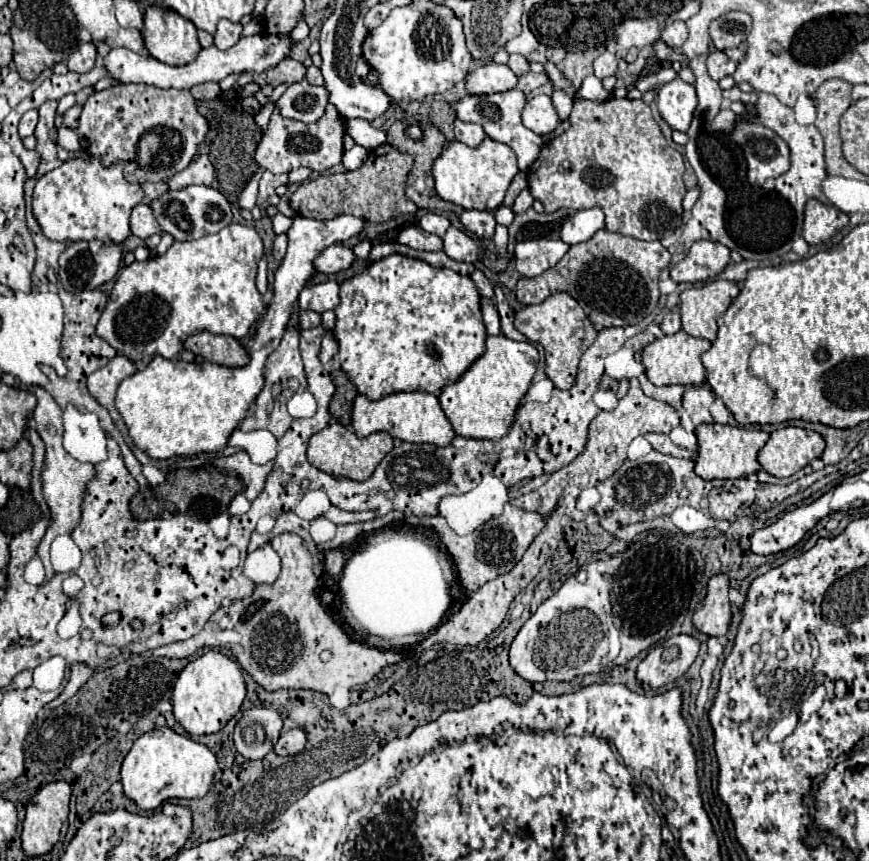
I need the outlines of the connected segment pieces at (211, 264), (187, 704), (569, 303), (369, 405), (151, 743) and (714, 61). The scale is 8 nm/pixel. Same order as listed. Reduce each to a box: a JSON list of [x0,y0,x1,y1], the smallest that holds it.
[[95,223,265,369],[171,651,245,737],[515,291,597,389],[353,391,455,447],[121,727,219,809],[707,51,737,81]]

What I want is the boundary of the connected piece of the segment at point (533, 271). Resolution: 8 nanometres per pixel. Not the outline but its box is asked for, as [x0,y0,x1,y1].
[513,239,569,277]

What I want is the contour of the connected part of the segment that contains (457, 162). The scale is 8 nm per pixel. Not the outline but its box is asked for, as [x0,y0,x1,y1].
[433,137,519,211]

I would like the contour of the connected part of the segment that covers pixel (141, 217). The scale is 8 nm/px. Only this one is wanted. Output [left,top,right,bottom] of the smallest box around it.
[131,203,163,239]

